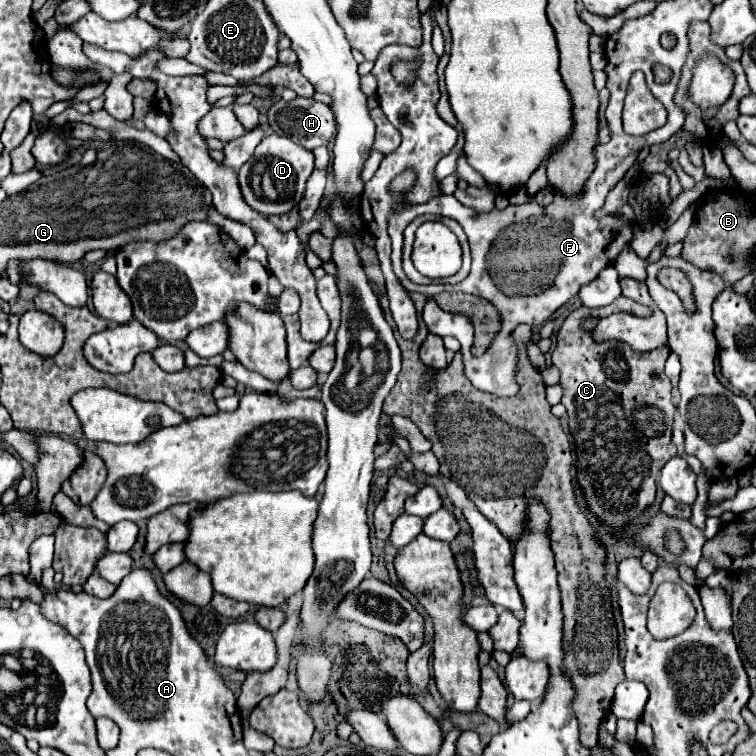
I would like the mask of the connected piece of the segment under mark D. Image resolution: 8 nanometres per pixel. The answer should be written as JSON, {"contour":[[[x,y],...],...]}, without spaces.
{"contour":[[[270,133],[260,141],[252,159],[246,161],[238,171],[238,181],[240,181],[244,201],[262,215],[288,213],[294,205],[300,203],[312,169],[314,169],[312,151],[304,149],[302,145],[296,145],[288,137]]]}

